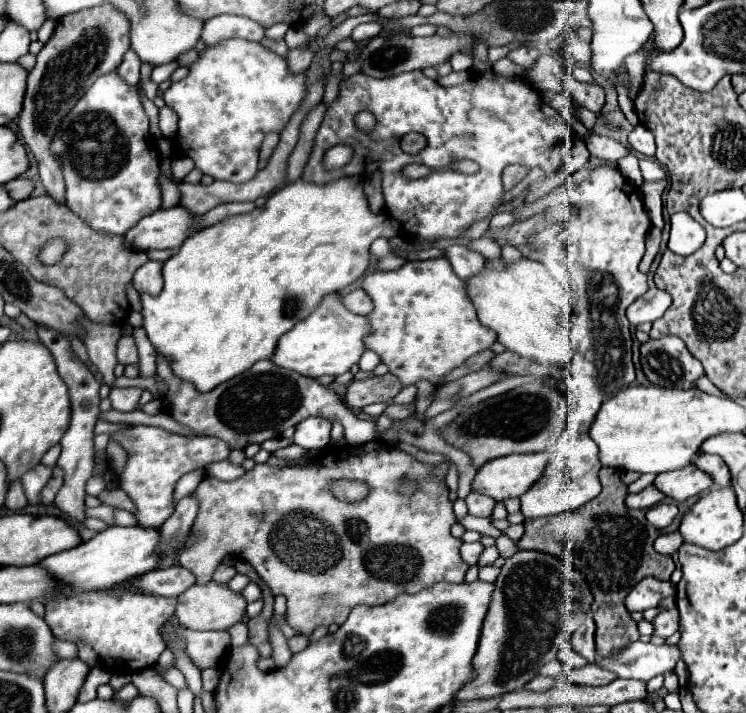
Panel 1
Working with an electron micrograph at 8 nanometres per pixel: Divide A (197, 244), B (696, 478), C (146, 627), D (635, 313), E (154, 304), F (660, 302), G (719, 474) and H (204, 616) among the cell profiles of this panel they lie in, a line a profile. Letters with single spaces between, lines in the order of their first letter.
A E
B
C
D F
G
H

